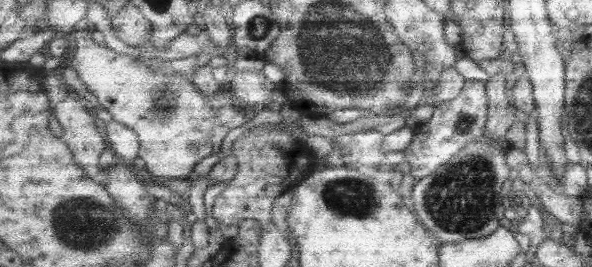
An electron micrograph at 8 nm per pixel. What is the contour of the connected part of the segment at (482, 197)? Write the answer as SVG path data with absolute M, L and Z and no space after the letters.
M504 74L490 78L488 80L488 104L490 104L490 118L488 118L488 132L484 138L480 138L478 142L472 142L468 148L464 148L460 154L456 154L450 162L446 162L444 166L440 166L440 170L432 172L432 176L422 178L412 192L414 198L414 212L416 216L424 222L424 226L436 234L436 238L442 244L458 244L464 240L478 240L478 238L486 238L492 236L496 230L500 228L500 222L504 218L504 194L508 190L508 182L512 180L512 172L510 172L510 164L508 164L508 154L506 154L506 146L508 146L508 128L518 120L518 112L512 106L512 102L508 100L508 92L506 88L512 86L512 78L506 78Z

